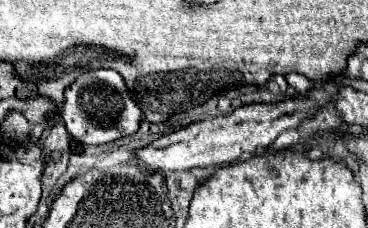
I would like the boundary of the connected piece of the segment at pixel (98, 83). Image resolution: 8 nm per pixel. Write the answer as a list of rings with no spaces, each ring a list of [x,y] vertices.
[[[90,70],[74,80],[72,86],[64,90],[64,104],[60,116],[70,132],[70,136],[82,144],[106,144],[122,136],[130,136],[140,128],[142,110],[132,100],[124,78],[116,70]]]

